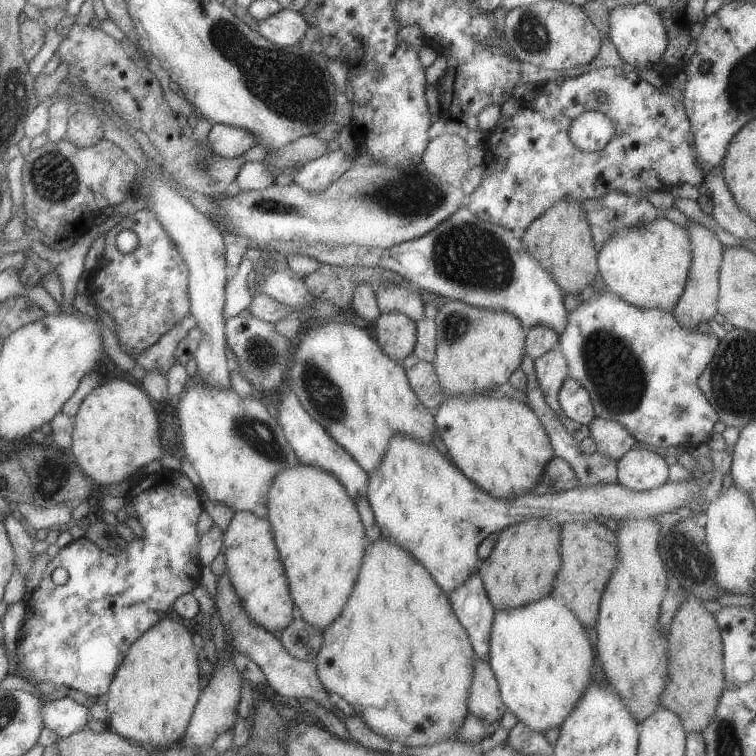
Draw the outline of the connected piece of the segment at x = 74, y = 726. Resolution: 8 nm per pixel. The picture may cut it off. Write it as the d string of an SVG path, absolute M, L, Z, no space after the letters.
M43 696L40 700L42 700L44 726L54 730L58 739L82 730L90 720L90 709L68 696L52 701Z

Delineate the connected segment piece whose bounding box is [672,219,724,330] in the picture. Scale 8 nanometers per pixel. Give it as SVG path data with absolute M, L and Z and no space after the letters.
M690 219L687 230L690 242L692 242L692 266L690 266L684 294L672 310L672 314L682 328L698 330L702 322L709 322L718 313L719 276L724 246L720 243L716 232L700 222Z

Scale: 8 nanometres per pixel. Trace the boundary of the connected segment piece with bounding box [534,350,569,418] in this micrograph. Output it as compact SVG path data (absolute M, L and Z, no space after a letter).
M550 350L544 356L535 358L534 364L538 384L540 385L540 390L542 390L542 394L544 394L546 404L560 418L564 418L564 410L560 408L559 390L564 381L569 377L566 357L560 350Z

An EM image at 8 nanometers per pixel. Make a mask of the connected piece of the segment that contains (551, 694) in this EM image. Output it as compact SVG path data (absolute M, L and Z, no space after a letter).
M552 595L530 602L522 608L495 610L490 632L489 663L499 682L500 696L505 706L530 730L546 733L552 728L560 728L592 684L594 650L586 631L580 619L566 606L566 602L556 600Z

